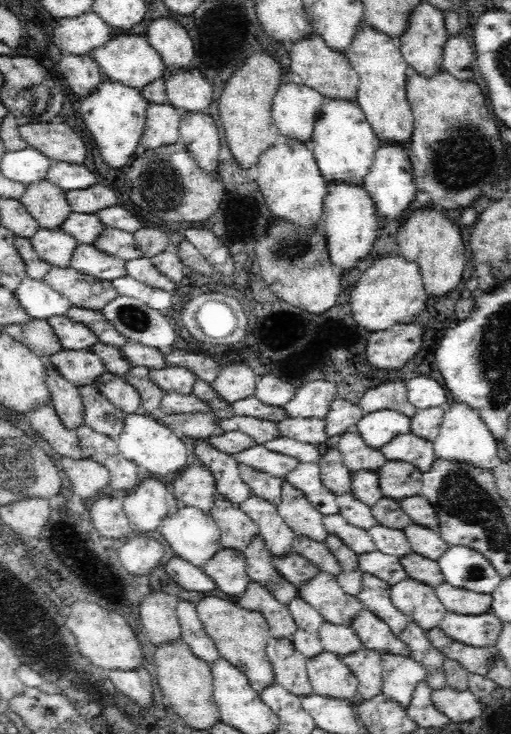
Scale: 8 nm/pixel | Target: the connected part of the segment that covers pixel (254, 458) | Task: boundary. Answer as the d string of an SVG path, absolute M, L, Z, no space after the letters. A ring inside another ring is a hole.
M258 444L252 446L250 450L238 452L235 458L239 466L244 464L280 478L284 478L299 464L299 461L293 457L278 454L278 452L271 452L263 445Z

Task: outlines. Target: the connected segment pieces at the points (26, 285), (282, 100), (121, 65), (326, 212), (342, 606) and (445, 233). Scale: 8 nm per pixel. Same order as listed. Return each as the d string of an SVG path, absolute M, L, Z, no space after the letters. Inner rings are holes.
M26 277L15 290L15 297L31 319L49 319L51 316L64 316L71 302L56 292L43 280Z
M280 84L272 100L271 117L282 137L310 143L322 100L322 93L304 84Z
M116 34L110 41L104 45L94 48L90 55L99 64L100 70L108 80L117 80L132 88L144 88L154 80L162 78L162 74L166 69L162 57L154 50L148 41L148 38L136 34Z
M331 181L326 184L326 190L321 224L325 231L329 257L334 266L345 271L350 270L374 250L376 241L380 239L379 214L369 192L362 184L353 184L352 181Z
M318 572L297 590L298 596L313 606L330 624L350 625L350 620L362 610L363 604L358 597L344 592L337 577L326 572Z
M422 207L422 210L412 212L395 238L394 251L420 267L428 296L438 298L450 290L455 290L469 269L466 262L466 246L458 226L452 219L444 218L440 212L430 210L430 207Z

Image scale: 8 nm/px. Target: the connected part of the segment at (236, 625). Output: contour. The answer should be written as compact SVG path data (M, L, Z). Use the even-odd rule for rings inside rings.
M208 596L204 600L195 602L198 616L203 624L206 634L215 642L219 656L225 658L230 664L241 669L248 677L250 686L258 695L263 688L274 684L274 671L269 661L266 646L271 638L269 624L261 612L246 609L228 602L228 599Z

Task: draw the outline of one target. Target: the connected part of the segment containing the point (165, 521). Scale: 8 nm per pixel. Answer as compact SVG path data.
M179 507L170 516L162 518L157 529L162 533L175 556L201 567L221 548L221 531L216 521L200 508Z

